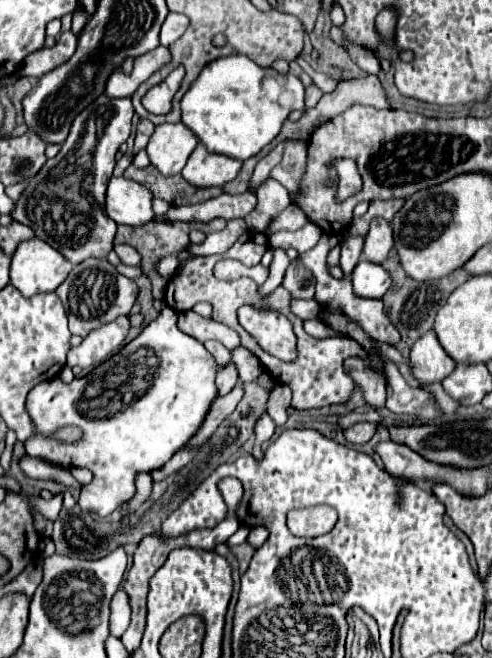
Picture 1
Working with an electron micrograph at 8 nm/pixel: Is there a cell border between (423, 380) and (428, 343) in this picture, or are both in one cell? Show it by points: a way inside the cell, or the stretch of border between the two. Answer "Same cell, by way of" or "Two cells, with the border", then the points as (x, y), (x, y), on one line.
Same cell, by way of (422, 362)

